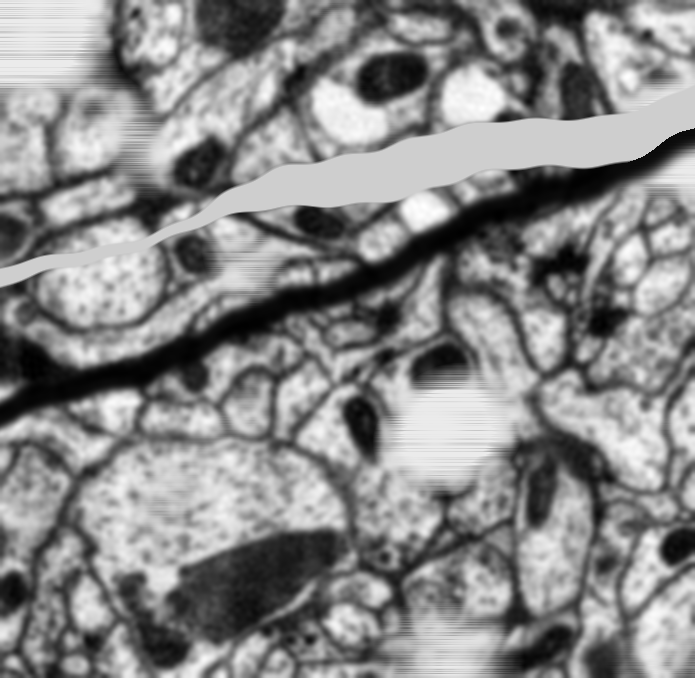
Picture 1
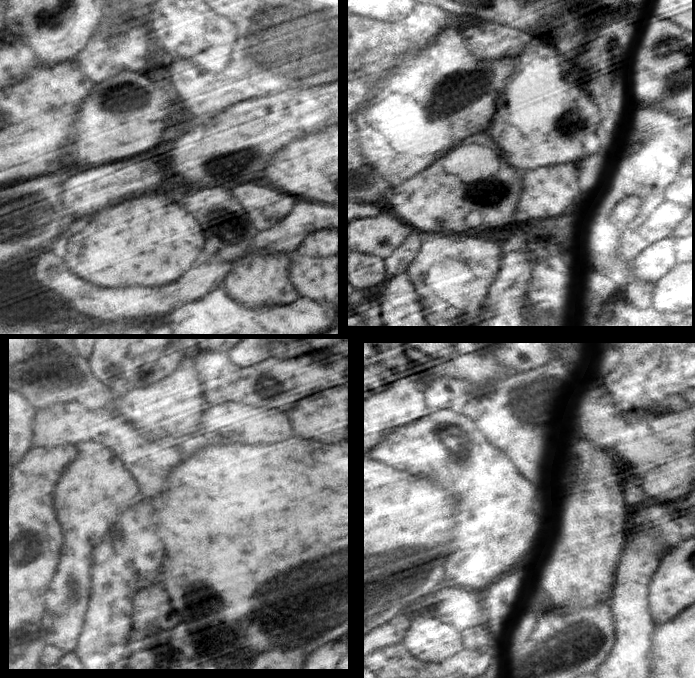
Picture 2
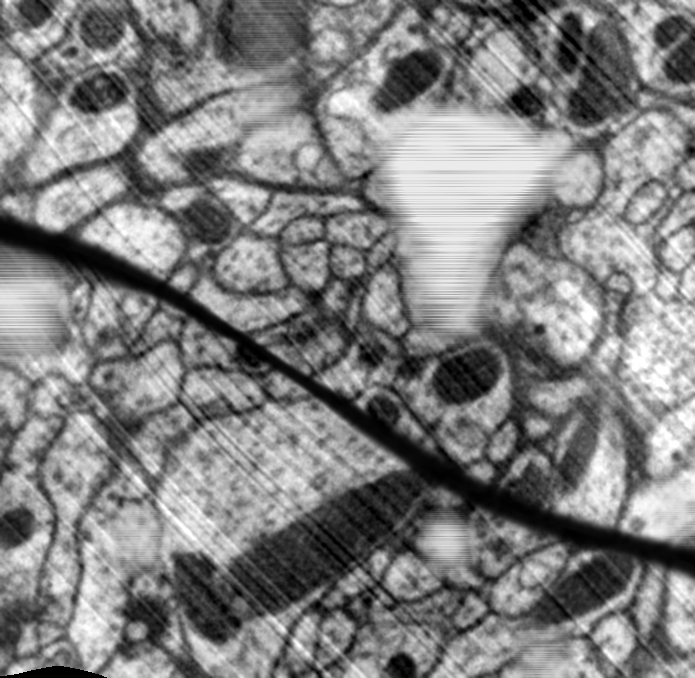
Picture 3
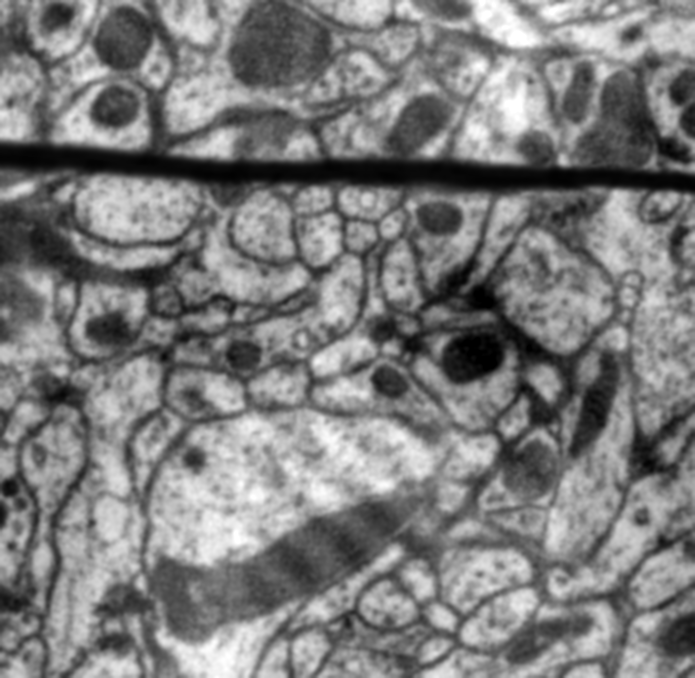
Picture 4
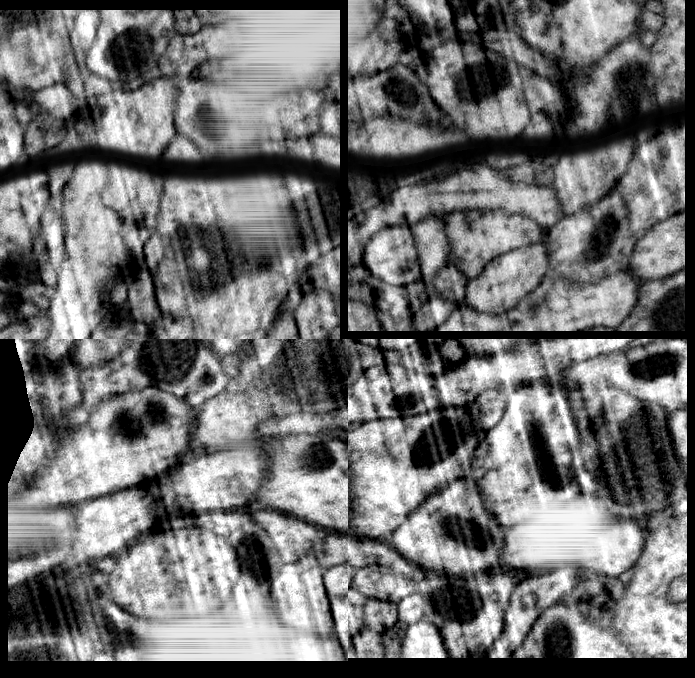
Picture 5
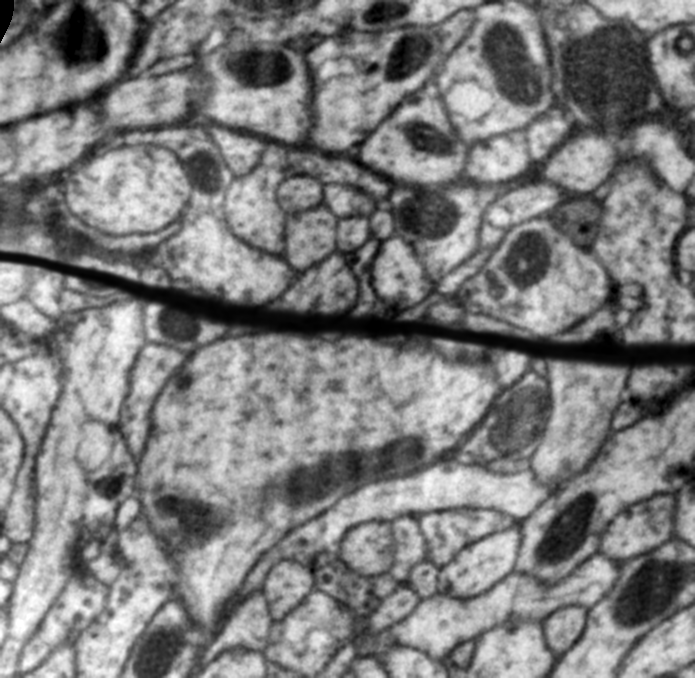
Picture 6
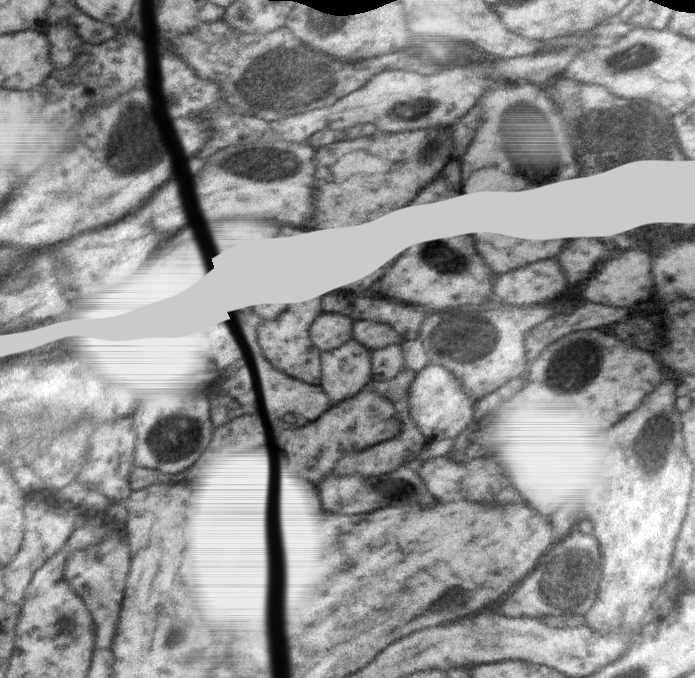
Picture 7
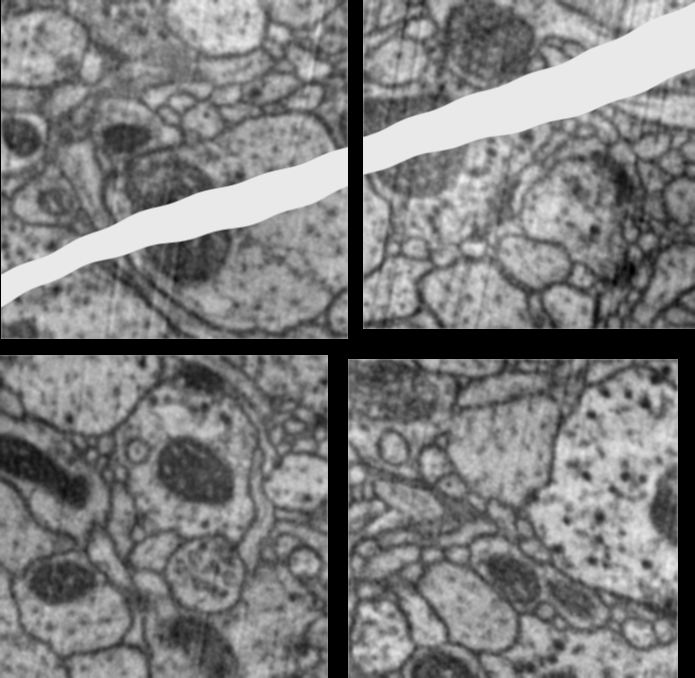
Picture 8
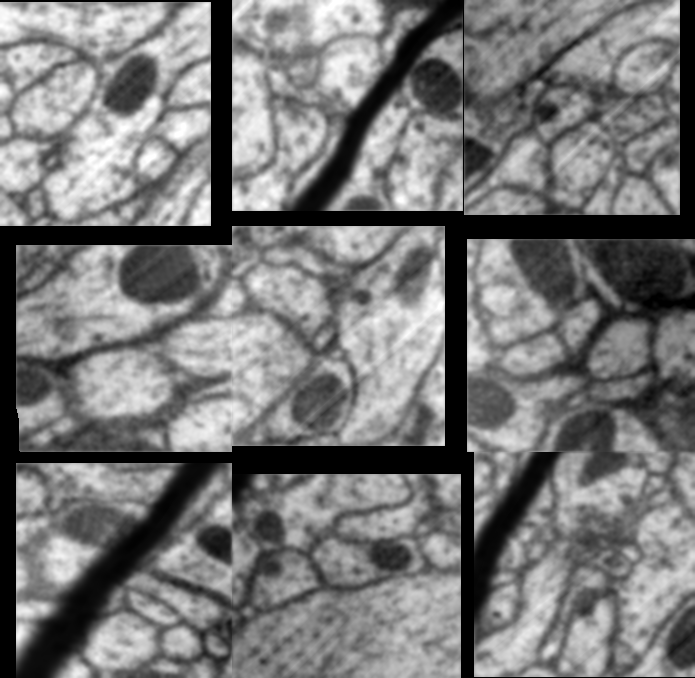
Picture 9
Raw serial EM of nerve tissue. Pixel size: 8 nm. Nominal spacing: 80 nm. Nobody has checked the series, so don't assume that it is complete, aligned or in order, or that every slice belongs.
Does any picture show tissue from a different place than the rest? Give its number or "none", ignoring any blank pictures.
8

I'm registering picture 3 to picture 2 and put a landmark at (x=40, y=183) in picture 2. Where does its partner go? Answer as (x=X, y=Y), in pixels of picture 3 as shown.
(x=23, y=194)

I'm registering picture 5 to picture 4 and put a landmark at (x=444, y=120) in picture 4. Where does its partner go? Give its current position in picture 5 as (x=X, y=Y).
(x=473, y=437)

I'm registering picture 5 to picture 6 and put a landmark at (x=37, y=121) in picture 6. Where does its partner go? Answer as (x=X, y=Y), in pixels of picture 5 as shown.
(x=80, y=508)

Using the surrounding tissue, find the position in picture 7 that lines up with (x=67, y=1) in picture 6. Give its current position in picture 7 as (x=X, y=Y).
(x=127, y=108)

